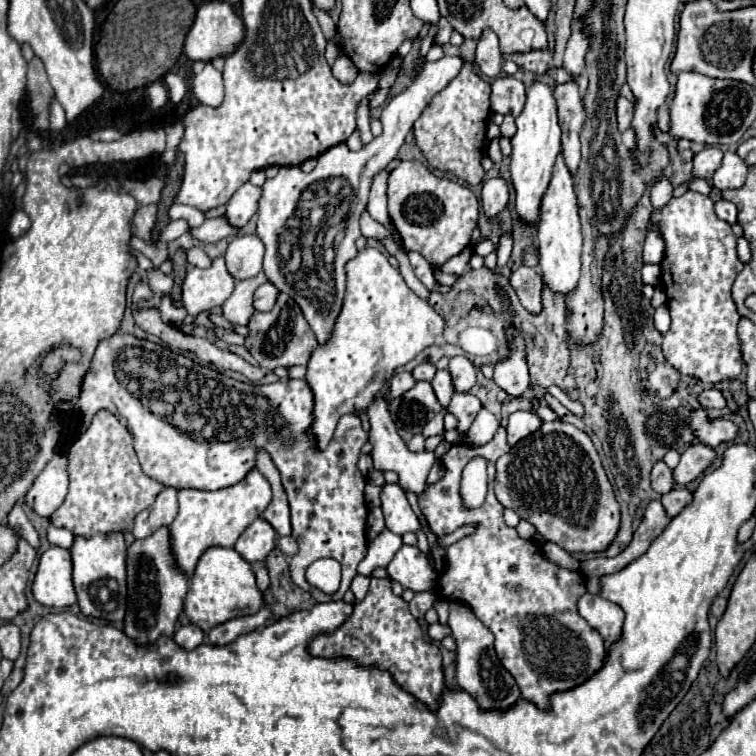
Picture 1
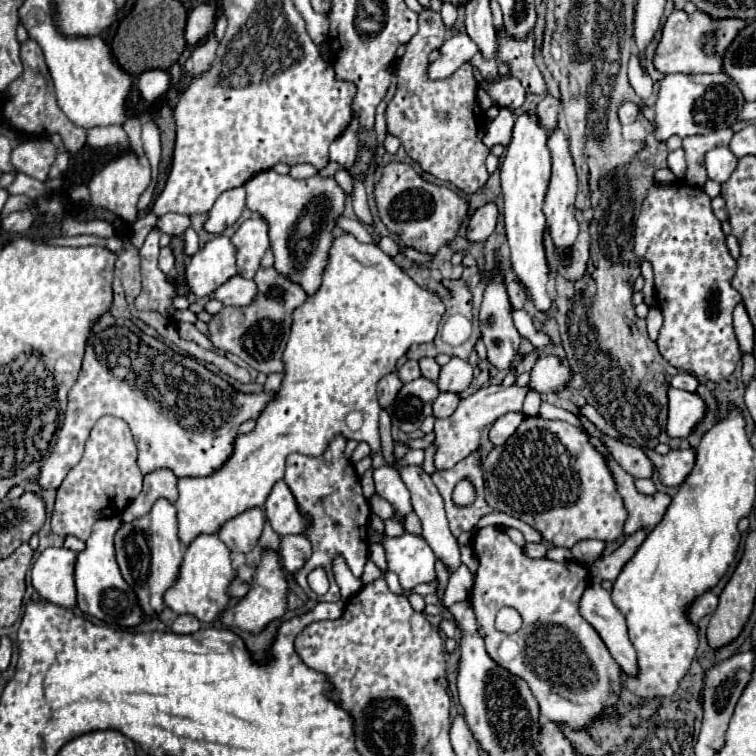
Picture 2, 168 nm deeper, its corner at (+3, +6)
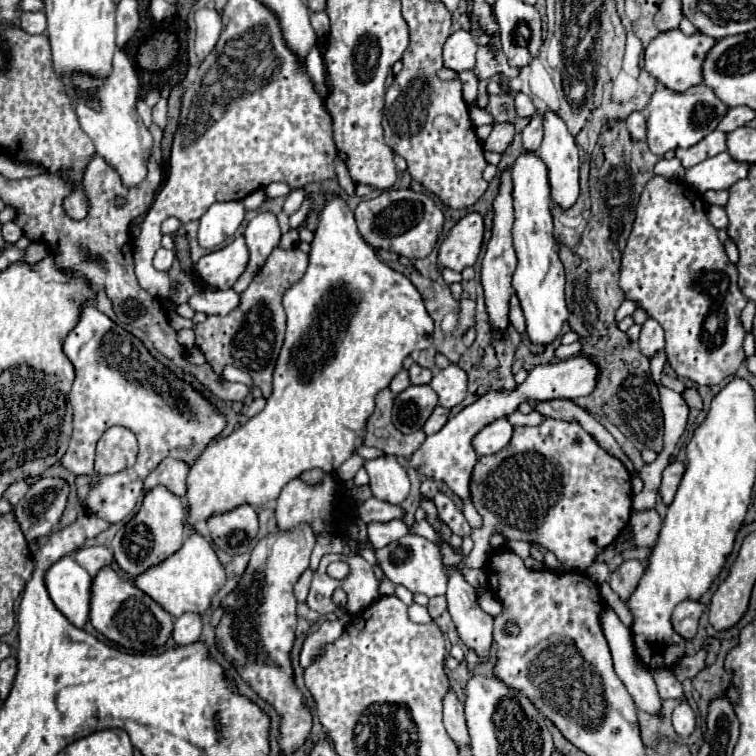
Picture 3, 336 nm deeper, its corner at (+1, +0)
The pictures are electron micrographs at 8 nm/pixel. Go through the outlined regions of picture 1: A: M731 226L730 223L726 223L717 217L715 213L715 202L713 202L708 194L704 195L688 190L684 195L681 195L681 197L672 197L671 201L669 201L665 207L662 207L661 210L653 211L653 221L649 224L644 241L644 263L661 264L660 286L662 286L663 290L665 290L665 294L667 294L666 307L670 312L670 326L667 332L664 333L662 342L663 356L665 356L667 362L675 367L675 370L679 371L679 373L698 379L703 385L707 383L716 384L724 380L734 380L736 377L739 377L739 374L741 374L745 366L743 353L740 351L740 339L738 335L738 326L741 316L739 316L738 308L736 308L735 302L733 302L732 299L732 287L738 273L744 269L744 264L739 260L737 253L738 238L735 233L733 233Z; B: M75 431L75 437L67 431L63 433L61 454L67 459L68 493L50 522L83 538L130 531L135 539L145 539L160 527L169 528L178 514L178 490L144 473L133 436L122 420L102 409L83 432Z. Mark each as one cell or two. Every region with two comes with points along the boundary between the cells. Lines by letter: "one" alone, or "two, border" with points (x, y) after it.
A: two, border (653, 221), (655, 220), (658, 223), (665, 245), (660, 263)
B: two, border (166, 486), (154, 498), (152, 503), (134, 517), (131, 527), (132, 531)

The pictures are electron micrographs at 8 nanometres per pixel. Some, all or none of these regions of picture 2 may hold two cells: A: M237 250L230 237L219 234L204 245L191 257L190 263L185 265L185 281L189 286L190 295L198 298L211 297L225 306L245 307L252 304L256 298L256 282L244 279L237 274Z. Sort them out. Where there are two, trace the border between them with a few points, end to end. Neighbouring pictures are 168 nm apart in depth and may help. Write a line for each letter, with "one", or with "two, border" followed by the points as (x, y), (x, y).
A: two, border (237, 274), (228, 278), (209, 296)

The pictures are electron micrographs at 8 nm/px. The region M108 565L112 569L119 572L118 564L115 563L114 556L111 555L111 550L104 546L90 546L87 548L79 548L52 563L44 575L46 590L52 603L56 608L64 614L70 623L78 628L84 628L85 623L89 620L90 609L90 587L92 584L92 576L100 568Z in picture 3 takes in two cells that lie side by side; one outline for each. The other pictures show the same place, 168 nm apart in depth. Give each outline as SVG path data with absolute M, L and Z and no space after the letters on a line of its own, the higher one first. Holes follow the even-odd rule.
M90 546L79 548L73 552L72 556L91 576L96 575L96 572L104 567L104 565L108 565L119 572L118 564L115 563L114 556L111 555L111 550L107 547Z
M71 554L52 563L44 575L52 603L70 623L84 628L89 620L92 576Z

